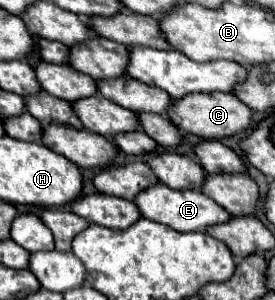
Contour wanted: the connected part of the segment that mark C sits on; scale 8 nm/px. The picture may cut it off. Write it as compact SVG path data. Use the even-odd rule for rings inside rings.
M210 92L210 94L188 94L180 100L174 100L166 110L170 122L184 132L196 134L200 138L216 140L224 136L232 136L244 132L252 126L252 112L246 104L236 100L236 96L228 92Z

